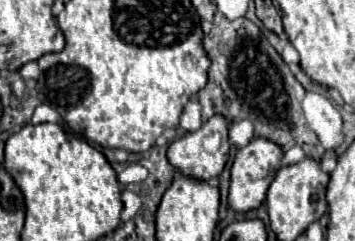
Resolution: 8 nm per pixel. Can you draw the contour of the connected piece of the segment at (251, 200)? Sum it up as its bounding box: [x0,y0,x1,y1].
[228,138,284,212]

